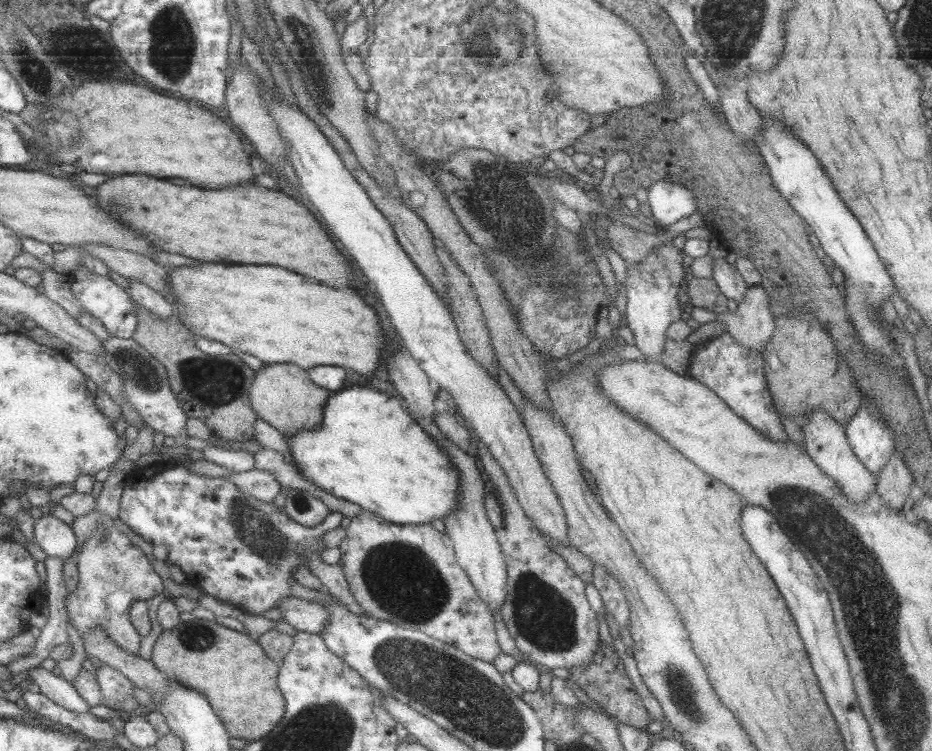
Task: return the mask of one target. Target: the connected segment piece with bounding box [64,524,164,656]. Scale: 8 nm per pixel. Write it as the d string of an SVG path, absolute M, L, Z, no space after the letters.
M103 524L97 525L91 537L81 545L76 561L78 583L64 600L68 626L79 631L79 638L76 640L82 642L84 634L95 627L101 627L117 648L138 656L141 636L133 628L128 611L137 600L147 602L159 593L164 593L161 578L153 571L145 554L113 526L109 528Z

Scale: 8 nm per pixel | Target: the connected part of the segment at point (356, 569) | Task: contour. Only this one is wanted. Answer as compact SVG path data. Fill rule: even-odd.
M365 511L350 518L345 539L339 543L338 567L343 571L349 592L367 616L386 620L409 630L417 630L443 644L449 644L467 656L491 663L499 654L493 617L483 600L477 598L469 577L457 564L452 540L430 524L393 524Z

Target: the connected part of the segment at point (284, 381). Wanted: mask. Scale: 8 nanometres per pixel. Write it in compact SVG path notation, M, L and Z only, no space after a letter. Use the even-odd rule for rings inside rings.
M293 363L265 364L255 370L249 391L253 412L285 436L311 430L321 424L322 410L332 393L311 382L308 372Z

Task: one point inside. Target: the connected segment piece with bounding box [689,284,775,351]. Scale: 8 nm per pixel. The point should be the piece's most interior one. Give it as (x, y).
(751, 325)

